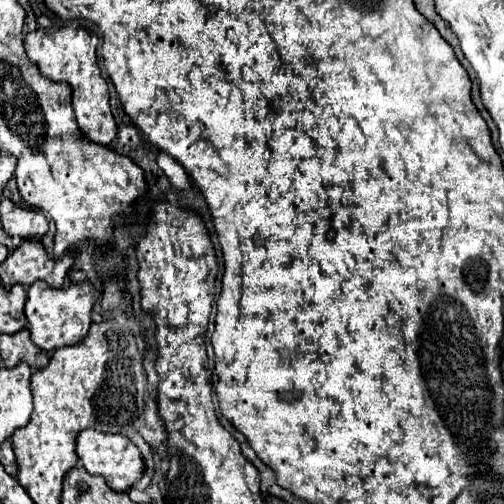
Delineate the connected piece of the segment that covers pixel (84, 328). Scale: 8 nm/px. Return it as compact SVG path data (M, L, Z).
M35 282L29 292L27 292L27 302L25 302L25 316L29 322L29 332L31 340L35 346L39 346L45 352L63 348L63 346L75 346L81 342L91 326L91 310L95 300L99 298L99 290L89 284L71 284L67 288L51 288L45 282Z

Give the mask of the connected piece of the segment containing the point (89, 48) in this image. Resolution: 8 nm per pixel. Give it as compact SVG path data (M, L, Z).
M63 26L63 28L49 28L49 30L33 30L25 38L25 50L31 62L37 64L39 72L53 82L67 82L73 90L73 108L75 118L81 132L101 146L111 148L117 140L117 124L109 108L109 94L107 84L101 78L97 66L97 36L87 32L85 28Z

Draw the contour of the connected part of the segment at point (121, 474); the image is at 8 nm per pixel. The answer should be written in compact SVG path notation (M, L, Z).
M85 430L77 436L77 456L89 474L103 476L109 488L113 488L115 492L129 490L145 472L145 464L139 448L123 434L105 434L97 430Z

